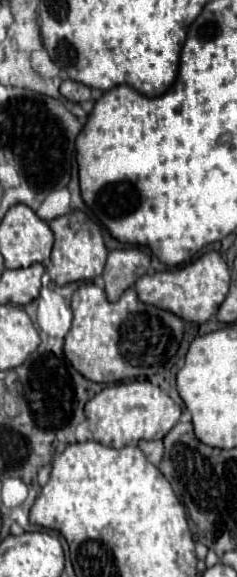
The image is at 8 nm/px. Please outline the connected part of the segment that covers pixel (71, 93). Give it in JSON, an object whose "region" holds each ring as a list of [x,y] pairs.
{"region":[[[70,79],[62,81],[60,93],[62,93],[68,101],[72,101],[72,103],[84,103],[84,101],[90,99],[90,87],[80,85],[80,83],[76,83],[76,81],[70,81]]]}

